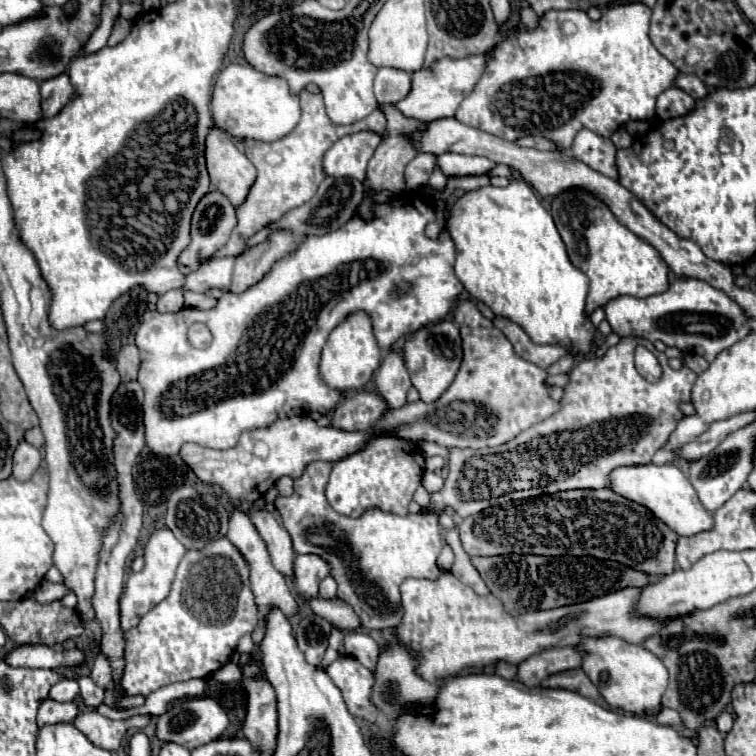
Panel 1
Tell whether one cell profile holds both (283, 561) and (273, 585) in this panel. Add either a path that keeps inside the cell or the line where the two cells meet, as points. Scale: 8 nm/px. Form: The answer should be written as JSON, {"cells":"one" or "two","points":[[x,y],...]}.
{"cells":"two","points":[[246,510],[253,525],[257,528],[261,539],[263,539],[267,546],[267,551],[271,556],[275,569],[289,580]]}

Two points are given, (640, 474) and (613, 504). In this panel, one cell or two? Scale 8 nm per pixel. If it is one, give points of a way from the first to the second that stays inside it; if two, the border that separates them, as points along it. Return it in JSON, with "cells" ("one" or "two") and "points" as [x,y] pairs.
{"cells":"two","points":[[608,488],[622,495],[625,499],[630,499],[646,507],[655,517],[661,519],[665,525],[668,525],[680,536]]}

